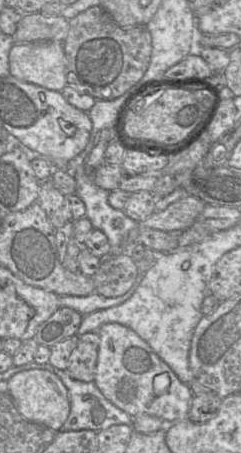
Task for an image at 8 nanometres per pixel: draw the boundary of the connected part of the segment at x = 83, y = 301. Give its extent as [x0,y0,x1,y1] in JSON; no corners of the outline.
[60,272,145,316]

